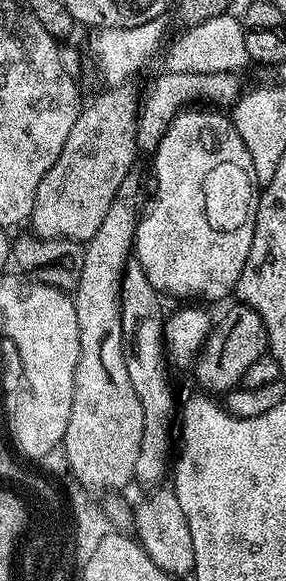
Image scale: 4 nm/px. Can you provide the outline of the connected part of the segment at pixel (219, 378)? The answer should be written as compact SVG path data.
M235 302L220 320L218 317L210 336L198 349L195 376L208 393L226 394L242 385L245 370L249 370L249 366L253 366L253 362L257 362L257 358L264 356L267 351L267 331L262 318L246 304Z

